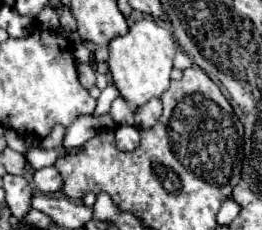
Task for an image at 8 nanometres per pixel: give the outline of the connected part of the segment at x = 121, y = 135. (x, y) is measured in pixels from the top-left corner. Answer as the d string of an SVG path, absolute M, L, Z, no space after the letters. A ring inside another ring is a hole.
M118 127L116 131L116 145L120 151L134 151L140 145L140 131L136 127Z

